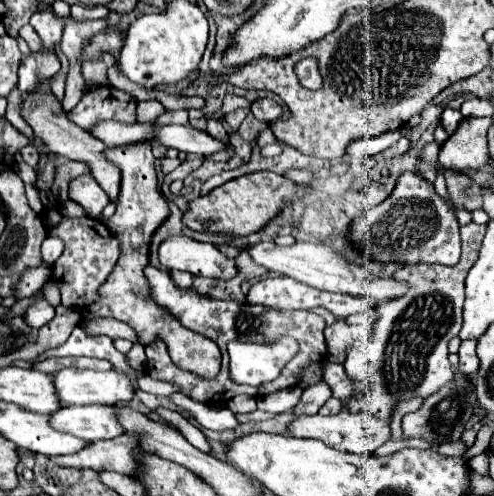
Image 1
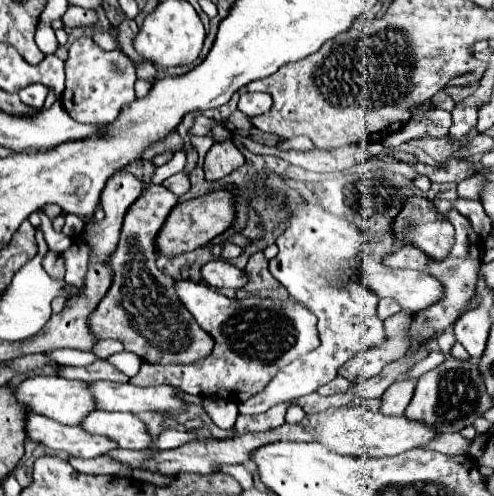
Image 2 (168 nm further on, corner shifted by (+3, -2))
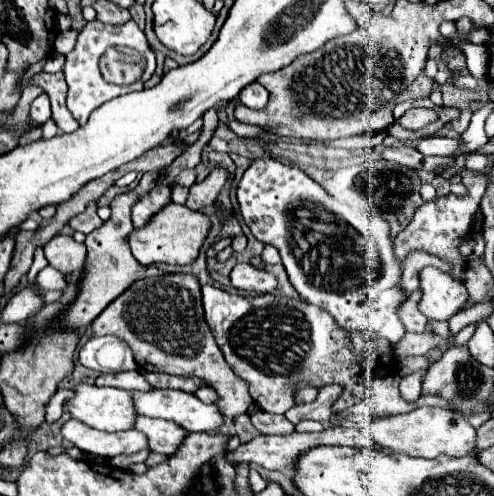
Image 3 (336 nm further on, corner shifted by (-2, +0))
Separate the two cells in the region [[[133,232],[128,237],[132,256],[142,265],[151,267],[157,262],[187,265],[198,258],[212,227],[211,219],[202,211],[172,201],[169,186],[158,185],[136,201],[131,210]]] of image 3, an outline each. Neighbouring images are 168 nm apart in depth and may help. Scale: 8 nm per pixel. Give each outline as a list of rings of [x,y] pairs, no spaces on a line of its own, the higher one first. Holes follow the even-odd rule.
[[[158,185],[152,188],[148,194],[136,201],[131,210],[132,225],[134,229],[140,229],[155,216],[159,210],[167,206],[172,201],[169,186]]]
[[[173,201],[159,210],[151,220],[140,229],[134,229],[128,237],[132,256],[142,265],[151,267],[157,262],[170,265],[187,265],[198,258],[212,227],[211,219],[202,211],[191,210],[187,205]]]

